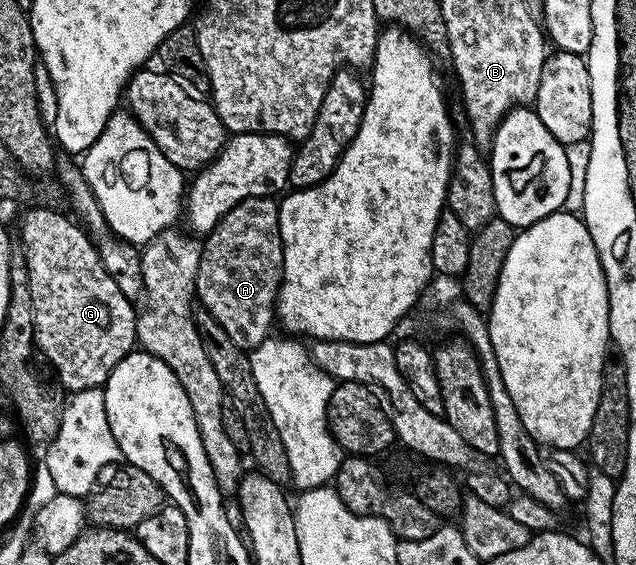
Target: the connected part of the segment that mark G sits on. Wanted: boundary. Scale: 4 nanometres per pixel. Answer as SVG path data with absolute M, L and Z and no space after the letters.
M29 207L25 214L21 217L21 249L27 267L27 275L31 283L31 303L35 303L35 345L38 350L45 352L47 360L53 364L53 369L57 372L57 377L61 380L60 388L67 389L70 394L83 391L85 388L95 388L104 386L105 380L109 378L111 370L122 361L128 353L134 352L137 345L137 314L138 310L133 309L134 302L130 298L123 295L123 291L119 291L119 287L115 283L115 279L111 279L111 275L107 275L107 271L103 267L103 263L97 254L97 246L93 244L88 233L72 216L64 217L58 210L53 207Z

